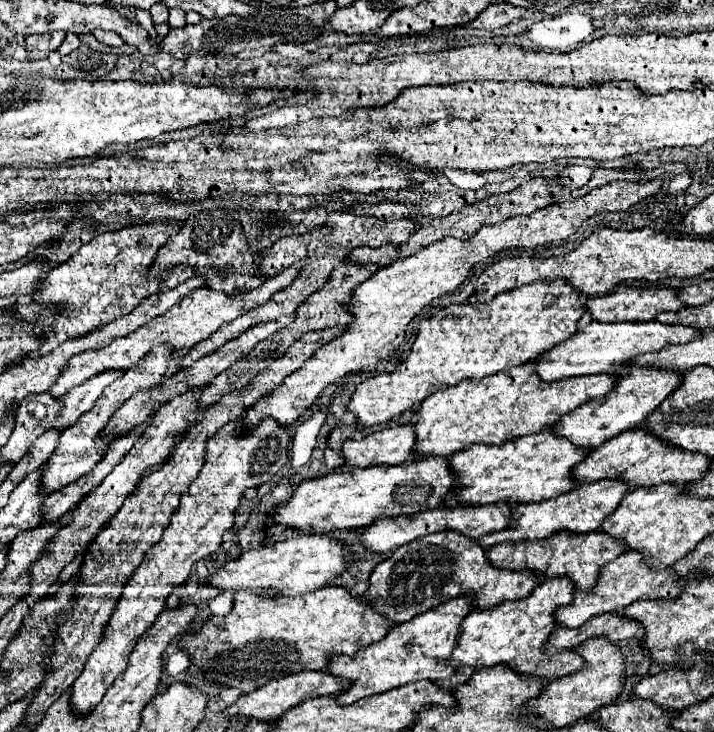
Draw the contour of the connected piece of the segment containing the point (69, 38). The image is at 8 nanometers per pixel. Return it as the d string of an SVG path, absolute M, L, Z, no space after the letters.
M66 33L66 39L64 39L62 45L58 47L58 53L60 53L60 55L68 55L68 53L74 51L78 45L80 45L80 39L78 39L74 33Z

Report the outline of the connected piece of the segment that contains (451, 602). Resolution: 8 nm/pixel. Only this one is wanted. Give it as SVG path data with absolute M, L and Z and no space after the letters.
M470 595L448 599L446 603L418 615L416 619L396 625L382 641L360 649L354 657L330 655L326 671L338 679L350 681L350 687L340 695L336 695L336 701L346 707L358 699L378 695L378 693L402 687L406 683L414 683L420 679L436 681L436 679L448 679L450 675L454 675L456 669L448 665L448 659L456 643L458 625L470 611L472 611Z

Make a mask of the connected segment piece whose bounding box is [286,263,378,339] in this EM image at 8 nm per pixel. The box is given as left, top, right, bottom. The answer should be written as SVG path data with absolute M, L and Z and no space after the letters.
M342 263L338 269L334 269L330 273L330 279L324 283L324 287L320 287L314 295L306 297L306 303L302 303L302 307L298 307L296 311L296 317L294 321L286 327L290 331L294 331L294 339L298 339L300 335L308 333L308 331L322 331L322 329L328 329L328 327L338 327L338 325L346 325L352 317L346 315L346 311L342 309L342 301L344 299L350 299L352 295L352 289L356 285L360 285L362 281L370 279L378 269L374 265L366 265L366 267L360 267L360 265L346 265Z

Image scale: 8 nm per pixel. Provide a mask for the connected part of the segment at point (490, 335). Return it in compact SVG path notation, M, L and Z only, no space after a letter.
M538 281L530 283L512 291L498 293L490 303L450 303L448 307L440 309L436 315L422 319L418 323L418 335L410 349L406 361L402 361L392 373L388 375L374 375L356 387L356 393L350 399L348 411L358 417L356 427L374 427L386 423L402 415L412 405L418 405L428 395L458 385L464 379L482 379L500 371L506 371L514 365L528 363L530 359L542 355L544 351L552 349L556 343L568 339L576 333L576 323L582 317L582 303L580 293L570 287L570 283L558 281Z

